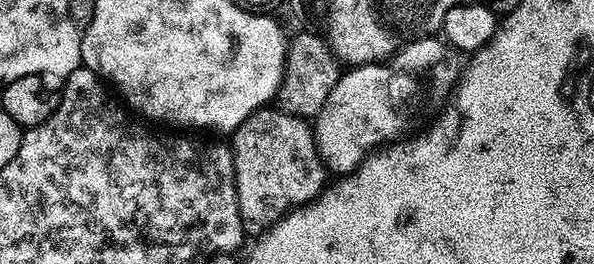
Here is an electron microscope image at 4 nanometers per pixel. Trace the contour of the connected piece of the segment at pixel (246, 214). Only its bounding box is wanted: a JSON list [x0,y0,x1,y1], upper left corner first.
[231,108,327,228]

